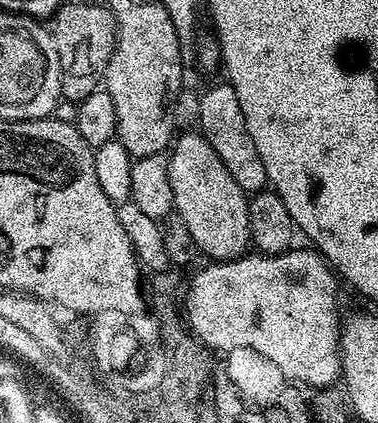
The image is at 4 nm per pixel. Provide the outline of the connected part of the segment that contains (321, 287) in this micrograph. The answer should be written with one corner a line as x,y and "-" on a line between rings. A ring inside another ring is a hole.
292,247
290,252
282,252
276,256
264,256
262,254
251,256
252,254
244,254
238,256
235,260
207,262
207,265
192,280
190,277
189,283
186,285
186,299
188,296
189,299
195,301
188,308
186,305
185,312
189,317
189,327
194,339
198,343
200,340
201,343
208,344
211,348
220,348
220,353
223,354
230,352
235,347
249,347
251,350
255,350
263,355
269,362
273,362
288,381
294,382
299,386
308,384
311,390
318,390
332,387
336,383
334,380
338,381
341,376
341,365
339,363
339,329
341,327
341,315
339,316
339,284
341,285
341,280
335,269
319,255
318,251
312,250
310,247
307,247
308,249
299,247

